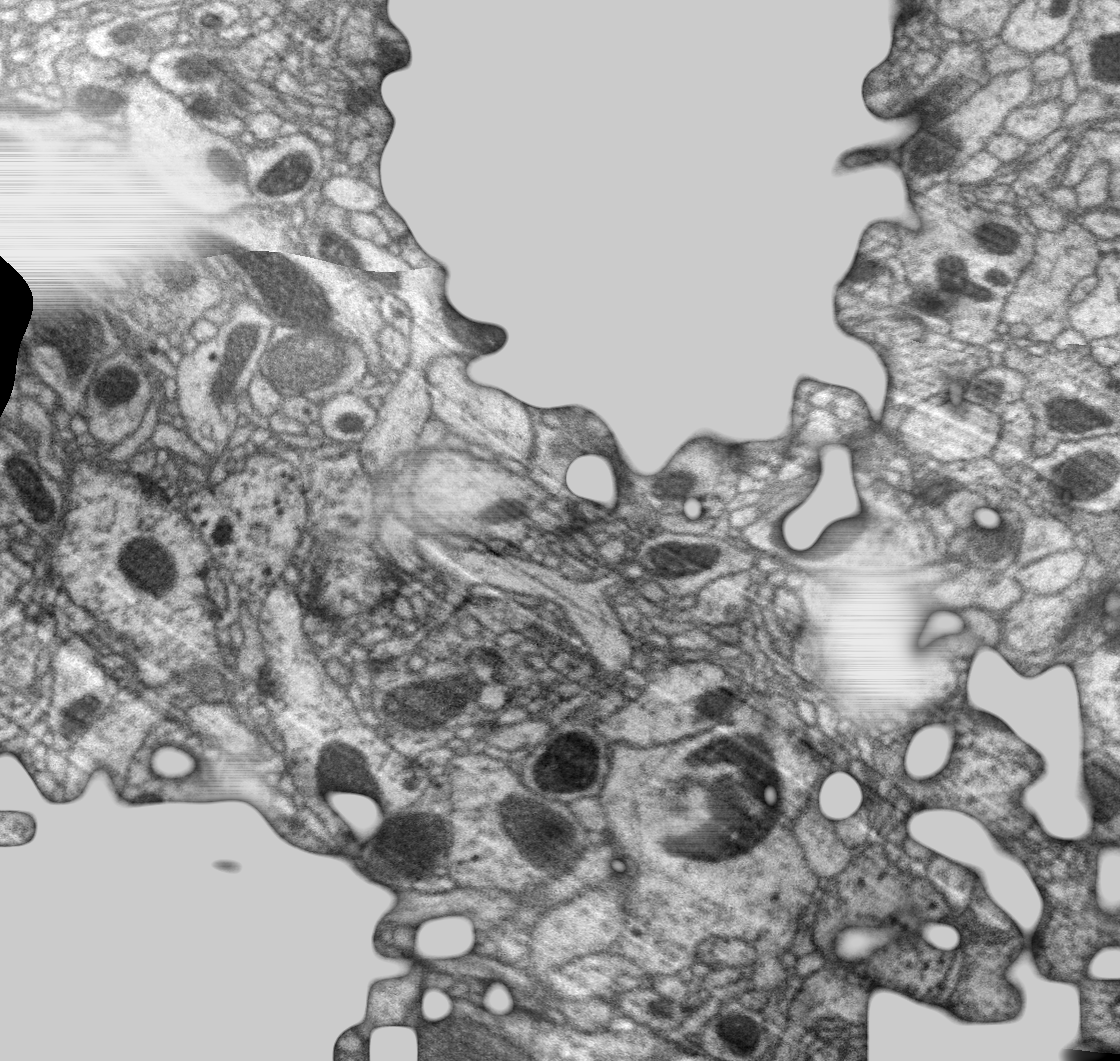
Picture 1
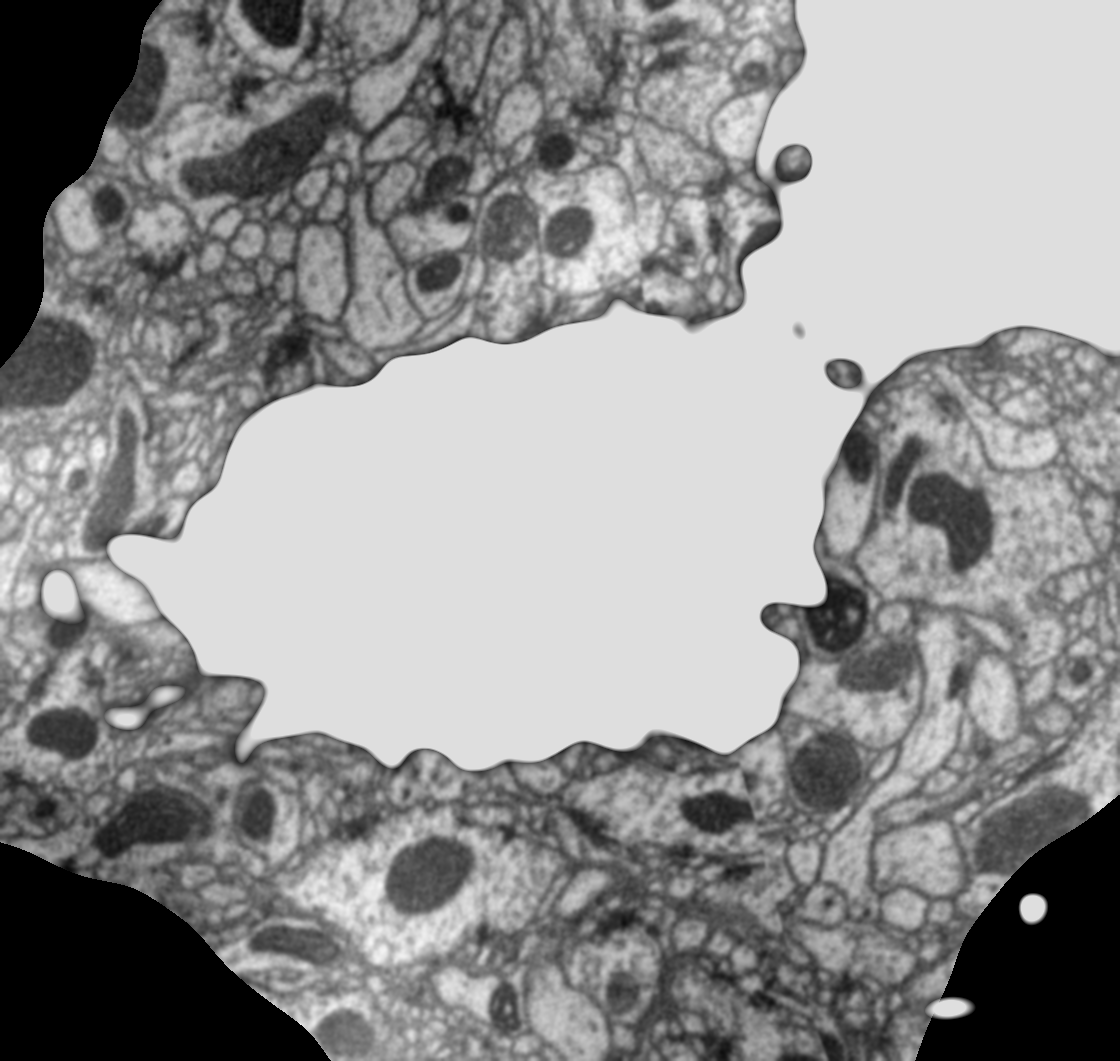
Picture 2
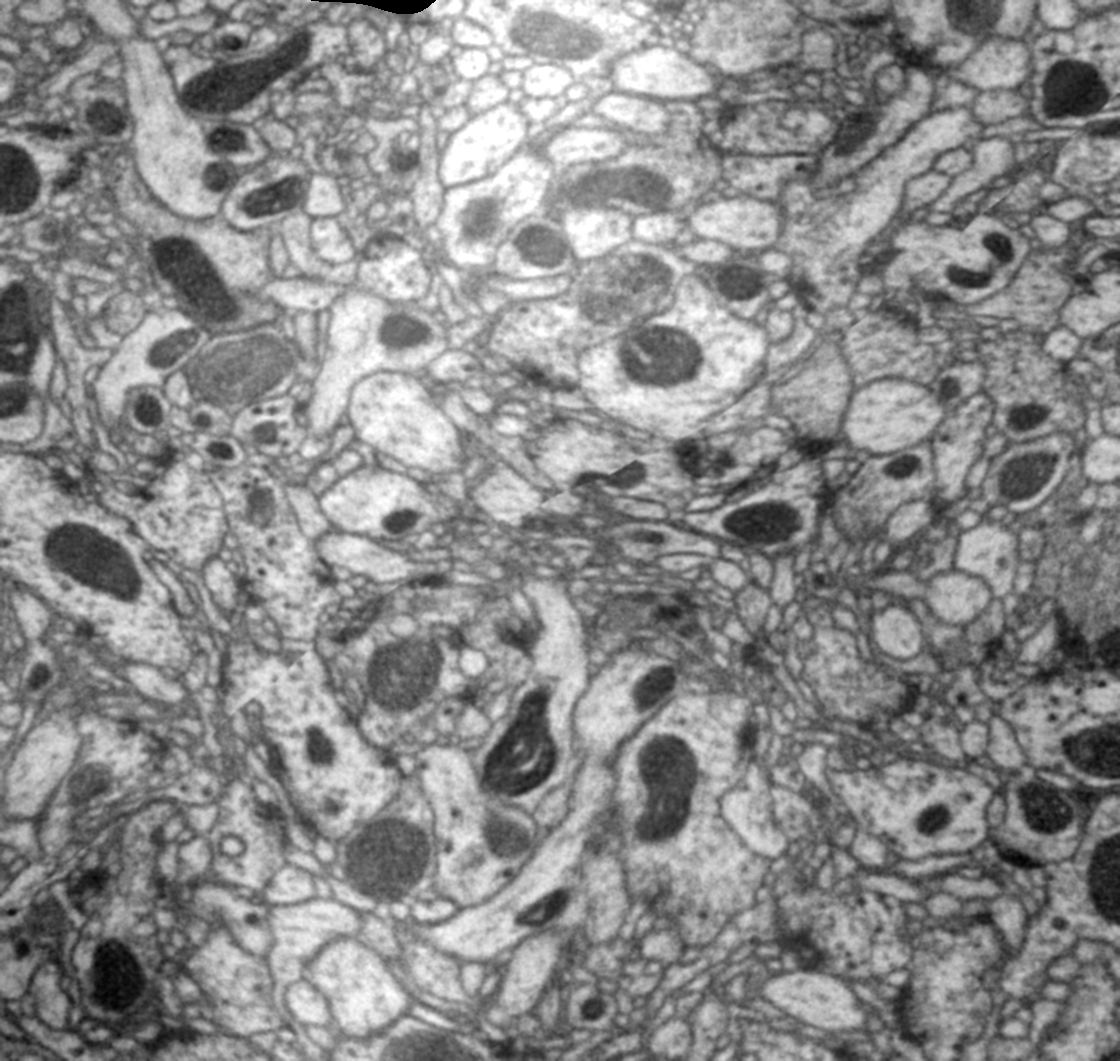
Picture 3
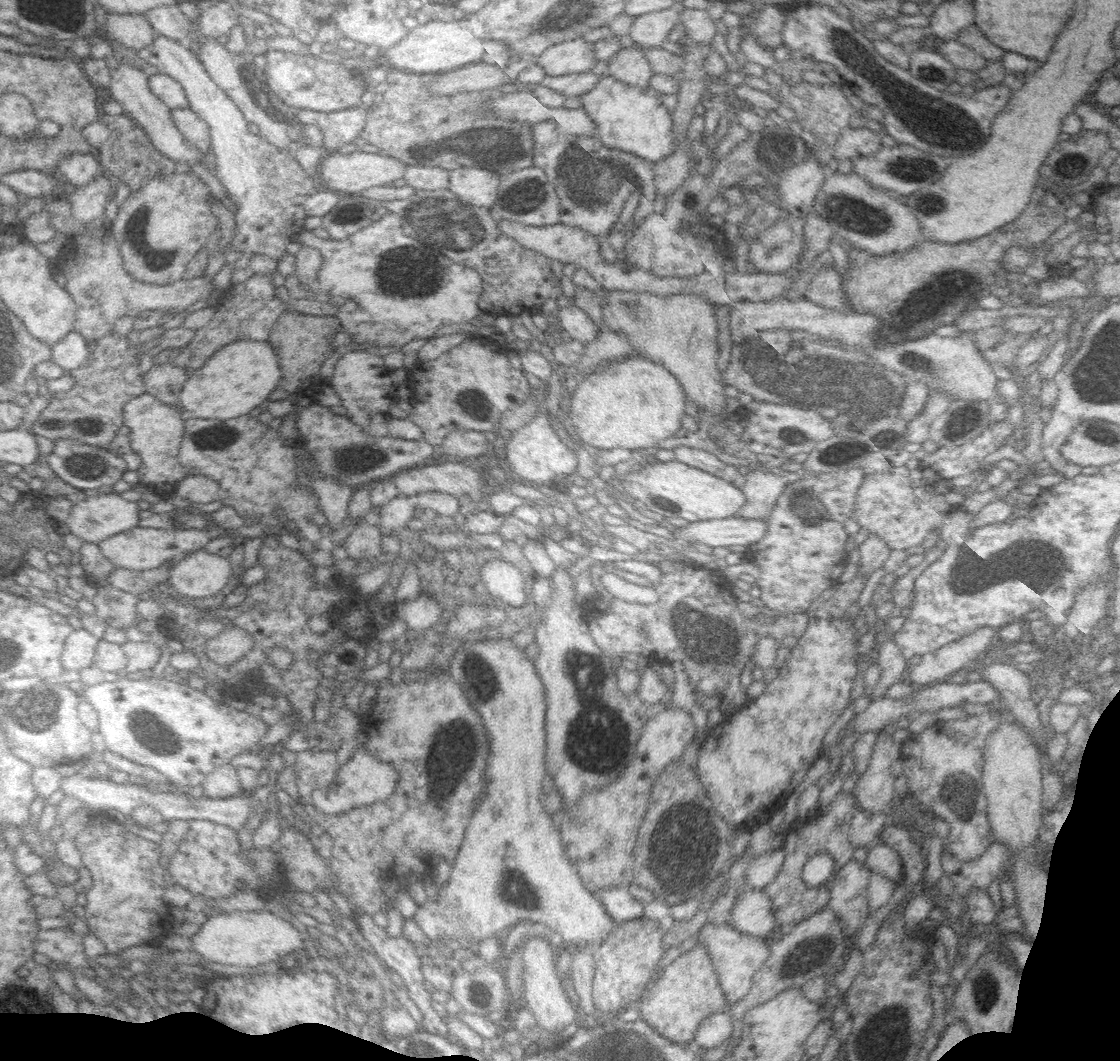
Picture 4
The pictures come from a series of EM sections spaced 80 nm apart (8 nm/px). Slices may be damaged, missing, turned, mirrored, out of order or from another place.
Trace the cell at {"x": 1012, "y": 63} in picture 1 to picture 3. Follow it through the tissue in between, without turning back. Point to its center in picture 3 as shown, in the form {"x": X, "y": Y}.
{"x": 950, "y": 94}

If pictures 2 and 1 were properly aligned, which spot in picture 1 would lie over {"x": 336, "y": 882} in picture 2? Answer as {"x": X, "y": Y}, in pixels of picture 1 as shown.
{"x": 106, "y": 497}

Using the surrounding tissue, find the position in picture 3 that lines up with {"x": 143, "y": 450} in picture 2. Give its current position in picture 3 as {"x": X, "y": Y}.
{"x": 278, "y": 81}

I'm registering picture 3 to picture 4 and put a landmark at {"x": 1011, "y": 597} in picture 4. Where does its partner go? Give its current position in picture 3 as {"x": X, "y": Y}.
{"x": 86, "y": 604}

